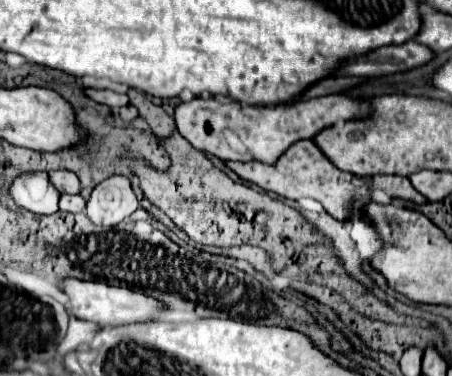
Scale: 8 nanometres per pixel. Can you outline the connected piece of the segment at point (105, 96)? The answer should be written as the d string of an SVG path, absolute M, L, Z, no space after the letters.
M85 88L83 90L85 96L89 96L91 100L99 102L99 104L105 104L109 108L121 108L125 104L129 104L129 98L127 94L117 94L113 90L101 90L101 88Z

